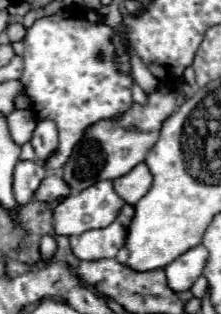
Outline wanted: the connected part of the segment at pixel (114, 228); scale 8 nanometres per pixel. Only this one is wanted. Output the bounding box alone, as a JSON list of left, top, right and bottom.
[74,204,134,260]

